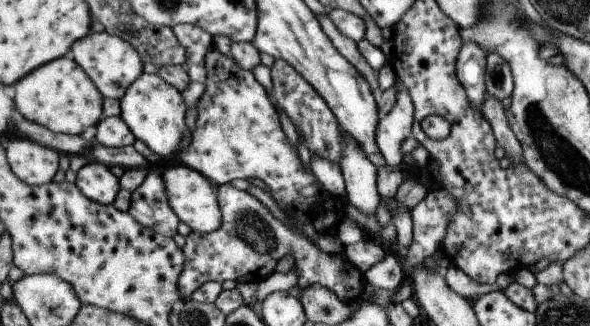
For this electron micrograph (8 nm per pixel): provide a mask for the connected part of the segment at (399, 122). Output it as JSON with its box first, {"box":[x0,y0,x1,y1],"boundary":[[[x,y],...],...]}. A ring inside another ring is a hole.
{"box":[377,80,414,166],"boundary":[[[399,80],[397,105],[391,113],[380,116],[377,140],[389,166],[403,164],[403,143],[413,135],[414,100],[409,89]]]}

